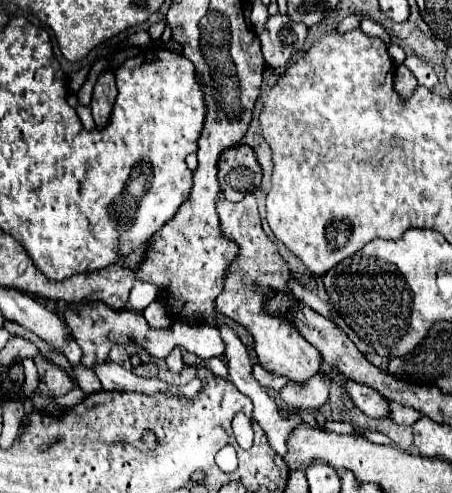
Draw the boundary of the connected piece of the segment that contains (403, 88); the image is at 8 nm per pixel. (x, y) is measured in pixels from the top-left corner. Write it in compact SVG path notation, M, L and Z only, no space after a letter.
M399 65L395 71L395 91L399 93L401 99L409 99L415 93L415 89L417 89L417 79L405 65Z

